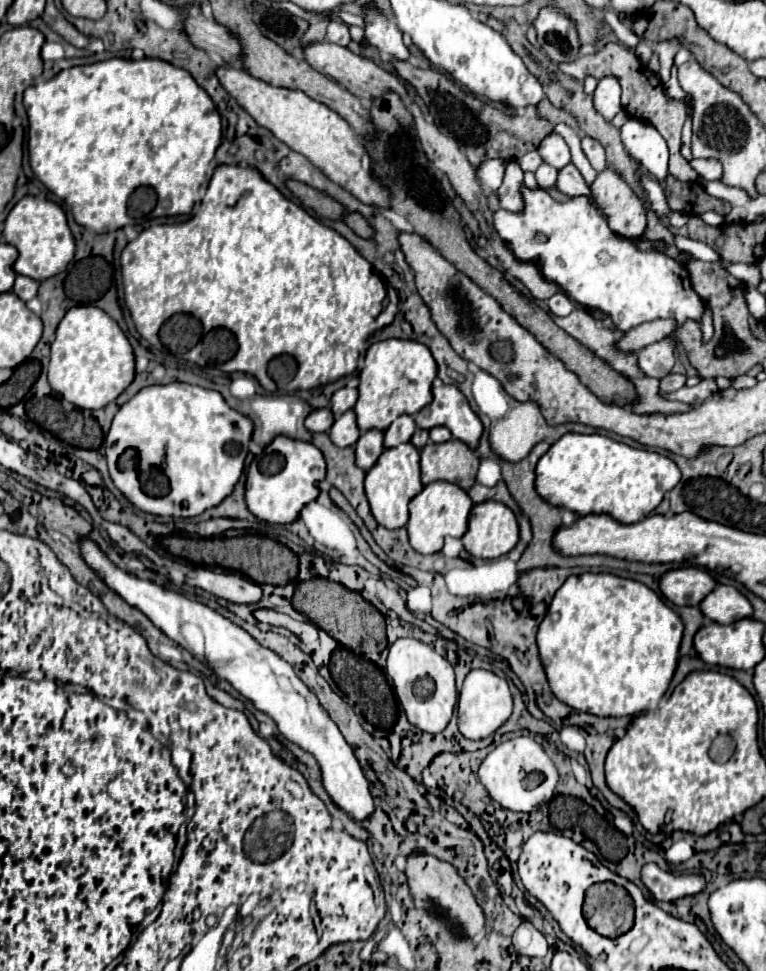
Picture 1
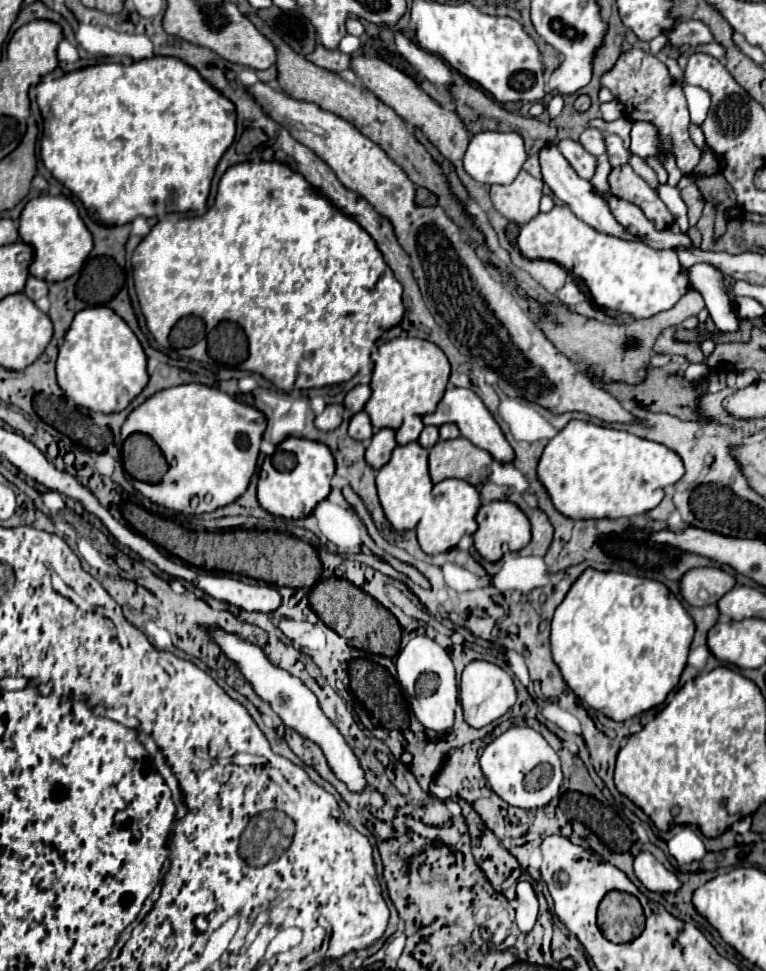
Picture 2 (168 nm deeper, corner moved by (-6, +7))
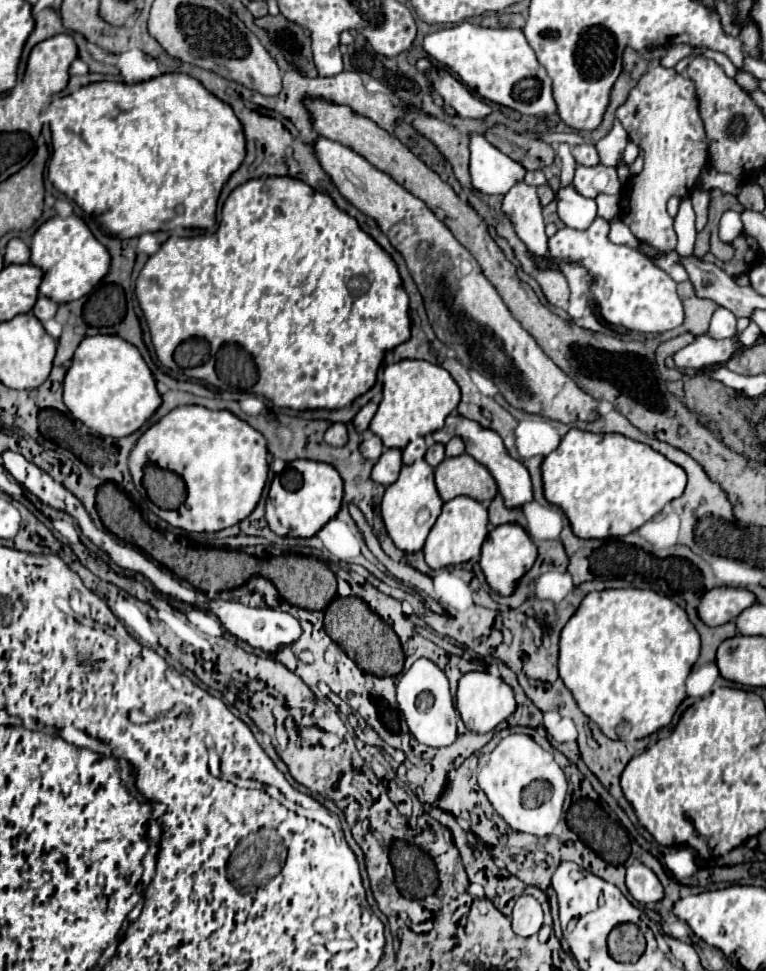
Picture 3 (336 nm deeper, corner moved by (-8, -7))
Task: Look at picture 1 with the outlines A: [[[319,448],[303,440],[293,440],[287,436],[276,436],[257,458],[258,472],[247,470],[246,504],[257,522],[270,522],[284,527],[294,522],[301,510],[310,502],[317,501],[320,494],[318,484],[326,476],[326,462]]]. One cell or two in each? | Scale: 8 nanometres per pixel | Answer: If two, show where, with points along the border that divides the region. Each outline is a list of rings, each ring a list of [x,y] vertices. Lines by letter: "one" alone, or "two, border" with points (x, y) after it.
A: one

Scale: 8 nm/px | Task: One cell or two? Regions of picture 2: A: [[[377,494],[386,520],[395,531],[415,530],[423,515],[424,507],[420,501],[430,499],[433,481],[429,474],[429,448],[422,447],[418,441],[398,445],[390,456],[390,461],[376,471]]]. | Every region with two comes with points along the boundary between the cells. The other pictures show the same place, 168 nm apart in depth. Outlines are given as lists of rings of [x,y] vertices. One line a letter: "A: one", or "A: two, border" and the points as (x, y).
A: one

